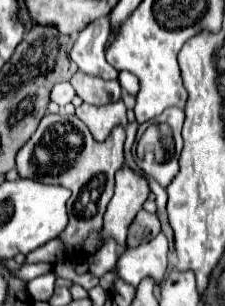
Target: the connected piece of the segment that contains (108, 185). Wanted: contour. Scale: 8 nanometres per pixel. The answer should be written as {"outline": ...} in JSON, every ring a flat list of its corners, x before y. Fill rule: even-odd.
{"outline":[[47,114,39,122,35,134,17,152,19,178,29,178,41,184,59,184,71,190,71,198,67,200,69,224,57,236,65,246,67,260,71,262,87,258,87,252,83,250,85,240,91,230,99,232,103,228,103,214,113,194,113,176,125,164,123,142,125,128,121,126,111,130,105,142,95,142,79,118,67,114]]}

